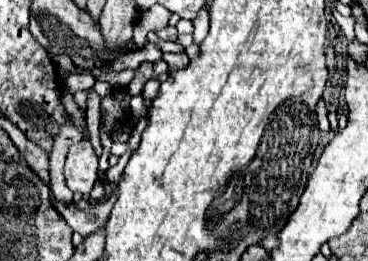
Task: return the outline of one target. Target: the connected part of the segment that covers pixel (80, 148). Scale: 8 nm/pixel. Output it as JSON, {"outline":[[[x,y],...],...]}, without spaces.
{"outline":[[[89,137],[78,144],[72,144],[64,164],[66,186],[72,192],[90,194],[94,182],[98,180],[98,156],[92,150]]]}

